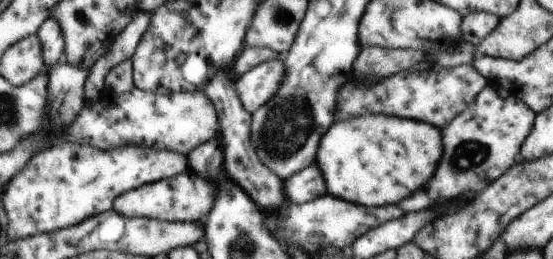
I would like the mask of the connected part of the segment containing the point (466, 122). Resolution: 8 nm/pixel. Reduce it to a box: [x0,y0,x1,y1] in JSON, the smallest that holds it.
[399,84,537,213]

